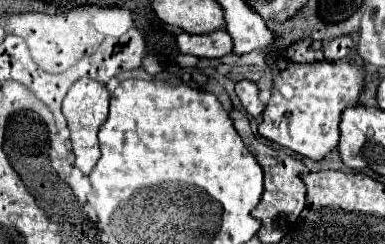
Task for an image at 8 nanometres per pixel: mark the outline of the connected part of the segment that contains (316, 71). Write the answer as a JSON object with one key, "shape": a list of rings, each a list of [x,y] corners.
{"shape":[[[349,62],[287,64],[273,78],[271,100],[265,106],[259,134],[309,160],[325,158],[339,142],[341,112],[359,102],[365,90],[365,68]]]}

